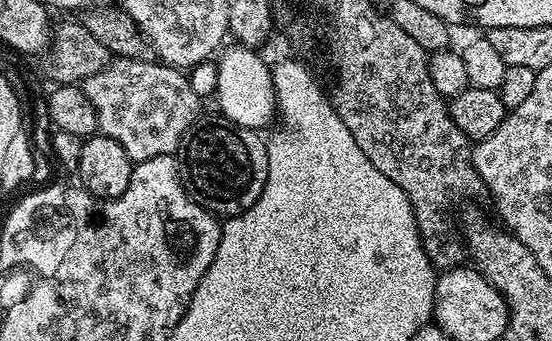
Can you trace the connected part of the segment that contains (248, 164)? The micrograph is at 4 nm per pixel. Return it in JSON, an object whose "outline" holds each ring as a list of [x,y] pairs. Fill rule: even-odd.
{"outline":[[[222,117],[211,119],[208,123],[196,122],[195,126],[187,132],[177,152],[179,175],[183,179],[183,188],[187,196],[197,205],[201,205],[216,217],[230,217],[245,213],[249,205],[253,205],[261,197],[265,189],[265,177],[269,177],[269,153],[267,152],[267,139],[254,127],[242,127],[231,123]]]}

